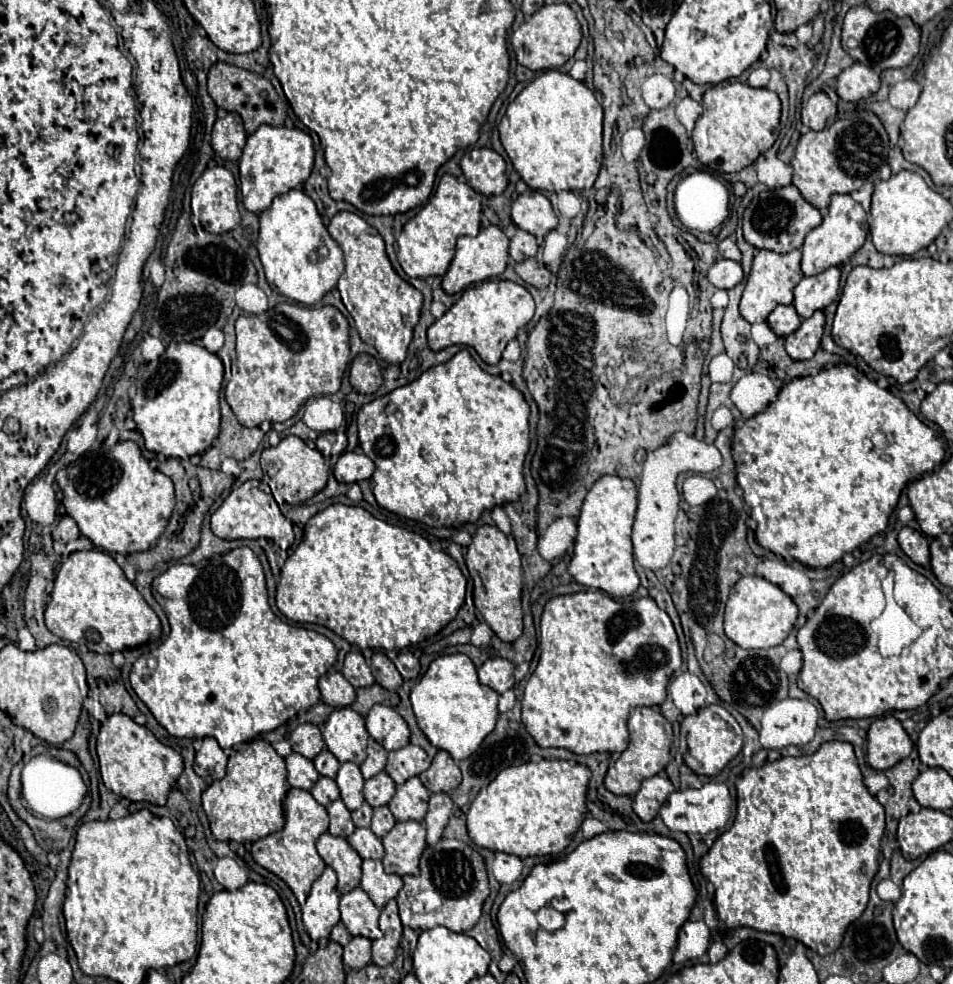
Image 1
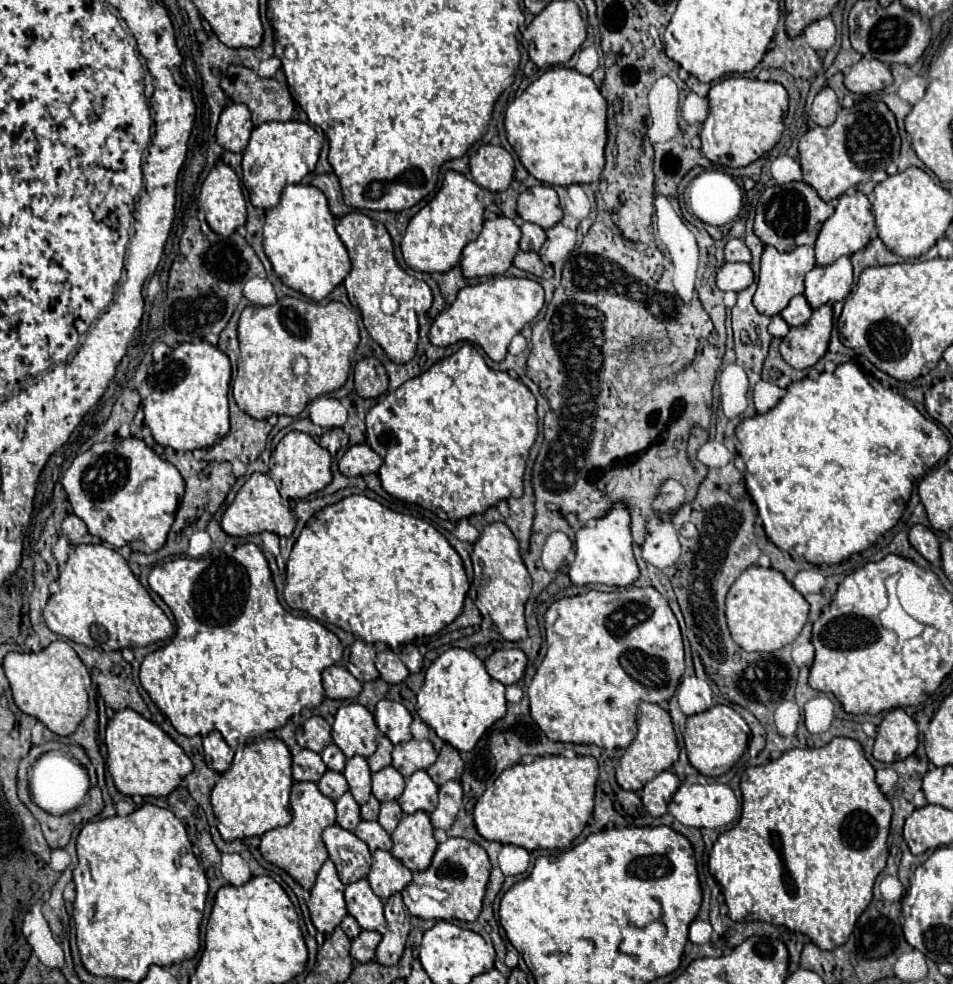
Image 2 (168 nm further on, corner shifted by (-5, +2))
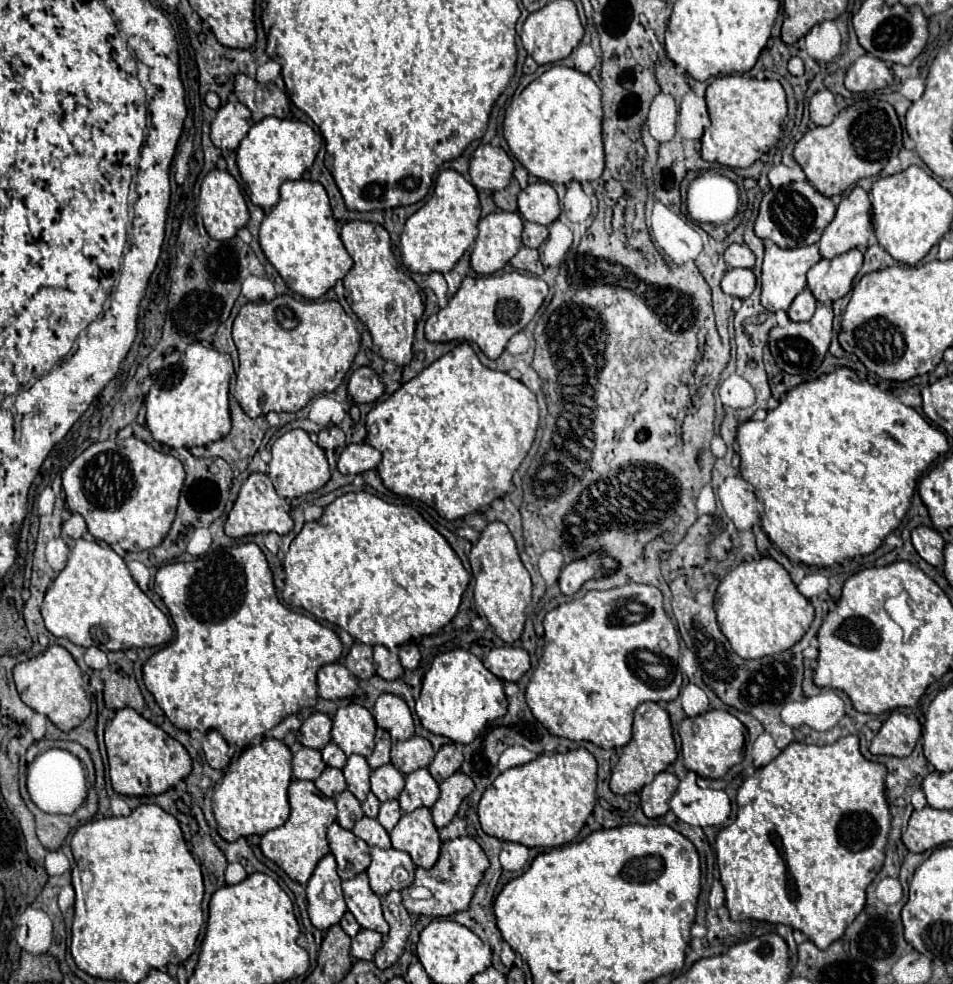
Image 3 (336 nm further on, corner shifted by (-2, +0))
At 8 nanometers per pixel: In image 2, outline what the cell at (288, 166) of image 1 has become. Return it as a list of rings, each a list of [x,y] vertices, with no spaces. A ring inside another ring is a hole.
[[[288,120],[288,122],[264,122],[252,130],[250,142],[242,154],[242,180],[248,188],[250,202],[256,208],[274,208],[280,200],[280,192],[288,184],[302,182],[308,176],[322,148],[322,136],[304,122]]]

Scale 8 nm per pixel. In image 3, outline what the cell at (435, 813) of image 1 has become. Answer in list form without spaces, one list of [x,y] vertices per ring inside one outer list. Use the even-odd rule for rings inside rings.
[[[455,772],[453,776],[449,776],[447,780],[443,780],[439,784],[441,788],[441,796],[439,800],[433,804],[431,814],[433,814],[433,822],[437,828],[445,828],[457,814],[459,804],[463,802],[465,796],[469,796],[475,788],[473,780],[469,776],[465,776],[463,772]]]

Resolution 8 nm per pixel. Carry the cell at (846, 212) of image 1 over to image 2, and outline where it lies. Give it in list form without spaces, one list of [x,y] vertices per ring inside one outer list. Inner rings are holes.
[[[848,192],[842,194],[838,198],[838,206],[834,216],[830,216],[816,240],[816,262],[820,266],[828,266],[834,260],[838,260],[840,256],[850,256],[858,250],[862,250],[868,242],[870,242],[870,234],[874,230],[874,212],[872,212],[872,204],[868,202],[868,198],[862,192]]]

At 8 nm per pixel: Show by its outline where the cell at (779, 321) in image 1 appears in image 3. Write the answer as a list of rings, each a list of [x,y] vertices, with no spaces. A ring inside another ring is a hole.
[[[805,288],[801,294],[797,294],[797,298],[793,300],[793,304],[789,306],[787,310],[787,316],[793,320],[793,322],[807,322],[813,312],[817,308],[817,300],[813,298],[813,294]]]

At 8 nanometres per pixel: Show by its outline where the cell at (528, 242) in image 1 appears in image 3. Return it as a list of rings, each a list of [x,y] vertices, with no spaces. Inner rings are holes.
[[[525,222],[525,228],[523,228],[523,246],[539,248],[545,238],[547,238],[547,228],[545,226],[533,224],[533,222]]]

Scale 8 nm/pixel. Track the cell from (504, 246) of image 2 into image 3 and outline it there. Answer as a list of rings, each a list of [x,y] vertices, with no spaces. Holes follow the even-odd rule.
[[[493,212],[479,220],[479,234],[471,250],[471,268],[477,274],[499,272],[521,248],[523,220],[515,212]]]

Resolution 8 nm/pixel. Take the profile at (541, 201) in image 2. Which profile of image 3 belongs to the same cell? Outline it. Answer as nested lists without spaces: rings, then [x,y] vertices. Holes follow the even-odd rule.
[[[549,182],[529,184],[519,192],[519,214],[527,222],[549,226],[559,218],[557,192]]]

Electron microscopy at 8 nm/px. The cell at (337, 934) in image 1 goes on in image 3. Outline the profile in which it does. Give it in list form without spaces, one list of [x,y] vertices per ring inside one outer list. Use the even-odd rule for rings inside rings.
[[[345,912],[345,916],[341,918],[341,922],[339,922],[339,924],[341,924],[341,928],[345,930],[345,934],[349,934],[351,938],[361,930],[361,926],[357,924],[357,920],[355,920],[355,916],[353,916],[351,912]]]

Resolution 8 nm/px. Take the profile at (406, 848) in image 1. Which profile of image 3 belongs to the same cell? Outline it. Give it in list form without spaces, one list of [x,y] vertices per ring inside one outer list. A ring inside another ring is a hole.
[[[421,806],[401,816],[393,828],[393,848],[407,852],[419,868],[431,868],[437,862],[441,840],[429,808]]]

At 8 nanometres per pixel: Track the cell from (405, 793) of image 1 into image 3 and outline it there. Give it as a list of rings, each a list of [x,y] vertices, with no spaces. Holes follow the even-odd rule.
[[[419,768],[405,778],[405,788],[399,796],[399,806],[403,812],[413,812],[419,806],[431,808],[439,798],[439,786],[427,768]]]

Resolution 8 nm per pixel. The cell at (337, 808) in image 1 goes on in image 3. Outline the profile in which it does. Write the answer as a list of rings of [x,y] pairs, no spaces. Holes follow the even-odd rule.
[[[349,790],[341,792],[341,794],[337,796],[335,804],[337,804],[337,822],[339,822],[343,828],[351,830],[353,824],[363,818],[361,802],[359,802]]]

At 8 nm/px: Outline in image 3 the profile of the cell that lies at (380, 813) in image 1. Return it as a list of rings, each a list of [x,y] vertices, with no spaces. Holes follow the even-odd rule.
[[[387,800],[387,802],[381,804],[381,810],[379,810],[377,820],[379,820],[379,824],[381,824],[387,832],[391,832],[393,826],[399,822],[401,814],[403,814],[403,812],[401,812],[399,802],[397,802],[397,800]]]

